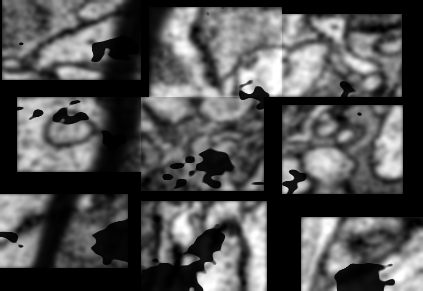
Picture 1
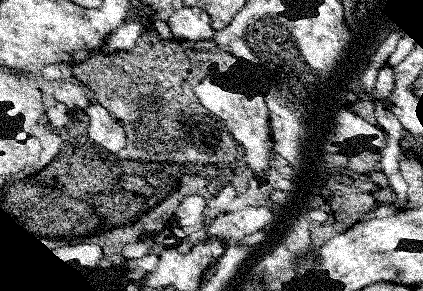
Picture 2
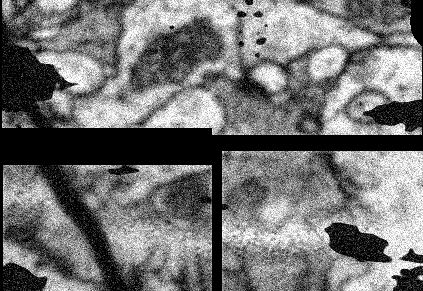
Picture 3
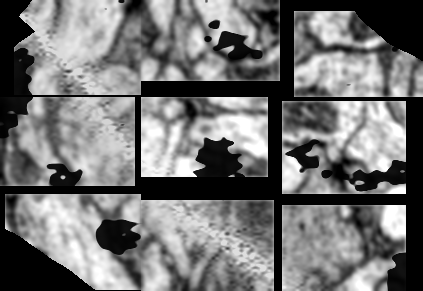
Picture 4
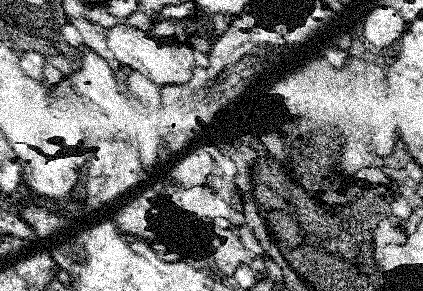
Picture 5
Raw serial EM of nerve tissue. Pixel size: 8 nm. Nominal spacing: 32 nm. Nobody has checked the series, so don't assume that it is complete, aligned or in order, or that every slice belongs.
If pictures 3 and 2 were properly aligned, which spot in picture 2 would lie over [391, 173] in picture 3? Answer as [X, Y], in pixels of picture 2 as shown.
[42, 24]

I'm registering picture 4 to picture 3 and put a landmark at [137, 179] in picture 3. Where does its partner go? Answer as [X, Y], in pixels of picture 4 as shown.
[227, 129]

